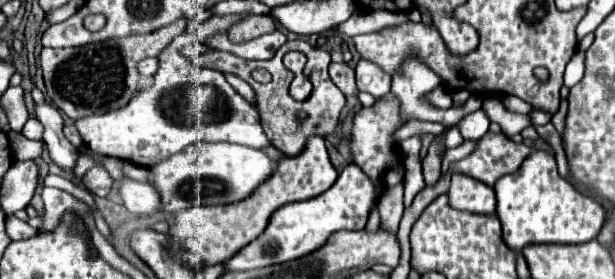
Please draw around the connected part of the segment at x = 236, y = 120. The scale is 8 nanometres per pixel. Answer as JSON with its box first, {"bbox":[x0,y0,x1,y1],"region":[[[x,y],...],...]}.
{"bbox":[74,39,270,167],"region":[[[176,39],[158,55],[160,67],[154,83],[136,93],[122,109],[82,117],[74,125],[88,149],[130,161],[140,167],[152,167],[158,161],[172,157],[192,143],[238,143],[254,149],[270,145],[262,125],[260,113],[244,97],[240,97],[222,73],[194,67],[184,55],[178,55]]]}

